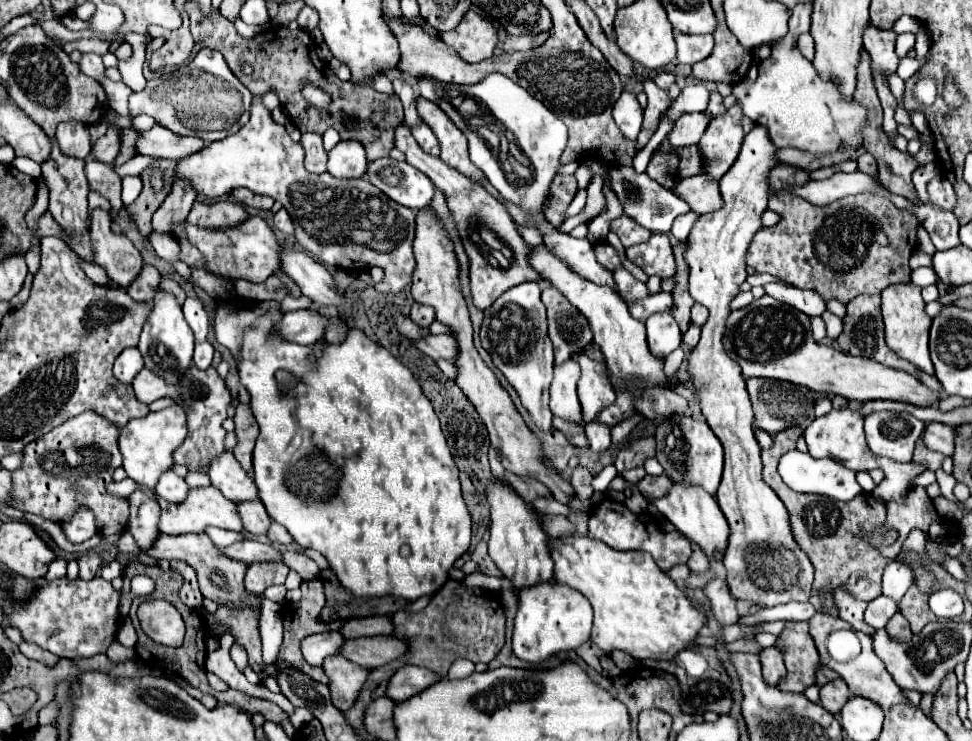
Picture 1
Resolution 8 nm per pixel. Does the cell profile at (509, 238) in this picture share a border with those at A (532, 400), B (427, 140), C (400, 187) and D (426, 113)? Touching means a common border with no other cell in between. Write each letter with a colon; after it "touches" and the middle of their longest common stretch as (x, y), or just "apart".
A: touches (513, 286)
B: touches (420, 146)
C: touches (421, 172)
D: touches (459, 171)

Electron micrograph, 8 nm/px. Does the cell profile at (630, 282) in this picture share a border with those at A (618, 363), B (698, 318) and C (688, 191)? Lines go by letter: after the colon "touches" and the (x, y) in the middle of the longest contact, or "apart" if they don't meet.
A: touches (621, 296)
B: apart
C: apart

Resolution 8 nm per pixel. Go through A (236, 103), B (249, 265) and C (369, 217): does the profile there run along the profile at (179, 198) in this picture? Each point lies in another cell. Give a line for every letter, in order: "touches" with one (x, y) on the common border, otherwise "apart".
A: apart
B: touches (176, 223)
C: touches (189, 184)

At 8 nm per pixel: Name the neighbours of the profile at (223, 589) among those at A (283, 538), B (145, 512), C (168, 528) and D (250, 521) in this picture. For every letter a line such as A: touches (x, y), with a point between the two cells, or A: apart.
A: apart
B: touches (154, 544)
C: touches (181, 534)
D: apart

